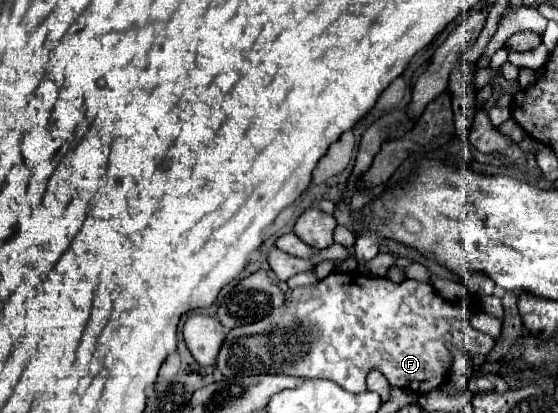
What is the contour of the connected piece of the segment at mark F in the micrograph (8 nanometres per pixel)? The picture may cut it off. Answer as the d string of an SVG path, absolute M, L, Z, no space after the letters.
M330 273L326 279L318 281L312 287L298 287L294 289L288 299L284 301L282 307L274 309L266 319L258 321L258 323L250 323L246 327L234 327L234 331L230 331L224 339L224 345L220 349L220 355L216 359L216 367L220 369L220 373L224 377L248 377L248 375L260 375L260 373L290 373L290 375L298 375L298 377L324 377L324 379L332 379L336 381L342 389L352 391L352 393L362 393L366 391L366 375L368 371L376 369L382 371L384 377L390 381L390 385L398 385L402 389L410 389L418 395L428 393L432 389L436 389L438 385L442 385L446 381L446 377L450 375L450 367L452 367L452 355L446 349L446 341L456 343L458 347L462 347L466 353L470 355L486 355L492 347L494 347L494 337L476 331L474 327L470 327L469 317L476 312L476 309L471 306L465 306L462 303L446 303L446 299L430 285L430 283L422 283L422 281L414 281L414 279L406 279L402 283L392 283L388 279L380 279L380 277L368 277L362 273Z

